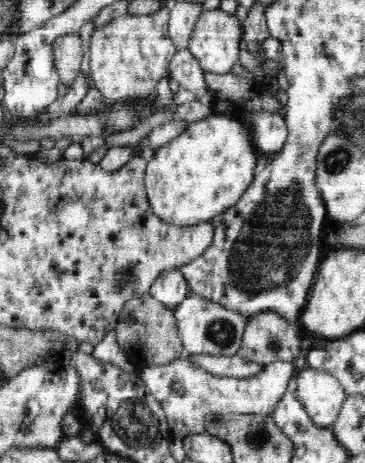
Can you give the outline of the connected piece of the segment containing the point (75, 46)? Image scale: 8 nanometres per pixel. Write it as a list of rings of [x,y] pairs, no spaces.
[[[62,33],[52,42],[52,50],[60,83],[71,87],[81,72],[83,52],[79,33]]]

